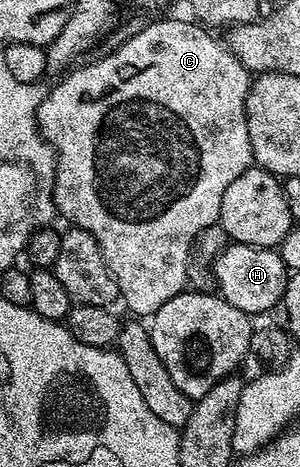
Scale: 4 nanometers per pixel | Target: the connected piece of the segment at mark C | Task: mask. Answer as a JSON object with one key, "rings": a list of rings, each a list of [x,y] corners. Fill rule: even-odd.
{"rings":[[[164,18],[161,22],[152,22],[149,26],[142,27],[133,38],[126,39],[113,54],[108,54],[81,70],[73,69],[65,73],[59,79],[61,82],[45,93],[36,113],[36,125],[40,127],[40,133],[56,149],[56,179],[52,193],[56,209],[72,221],[69,223],[73,227],[90,232],[90,236],[94,236],[106,260],[108,271],[118,284],[122,302],[125,302],[136,316],[156,314],[158,308],[166,304],[166,300],[185,289],[189,281],[188,264],[192,242],[208,226],[219,223],[222,196],[226,196],[226,188],[230,188],[230,184],[234,184],[234,180],[238,180],[238,176],[242,176],[242,172],[246,172],[254,162],[250,132],[246,124],[250,72],[228,51],[227,45],[221,39],[219,42],[218,39],[211,38],[208,35],[211,33],[203,25],[192,22],[183,22],[180,18]]]}

